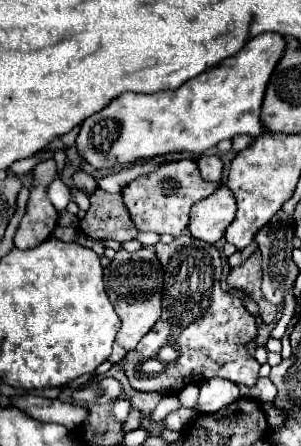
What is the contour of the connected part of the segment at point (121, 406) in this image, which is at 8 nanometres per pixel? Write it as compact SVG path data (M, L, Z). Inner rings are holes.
M119 397L119 399L115 401L115 405L113 405L111 417L113 417L115 421L119 421L119 423L125 423L127 417L129 417L129 413L131 413L131 403L129 403L129 399Z

